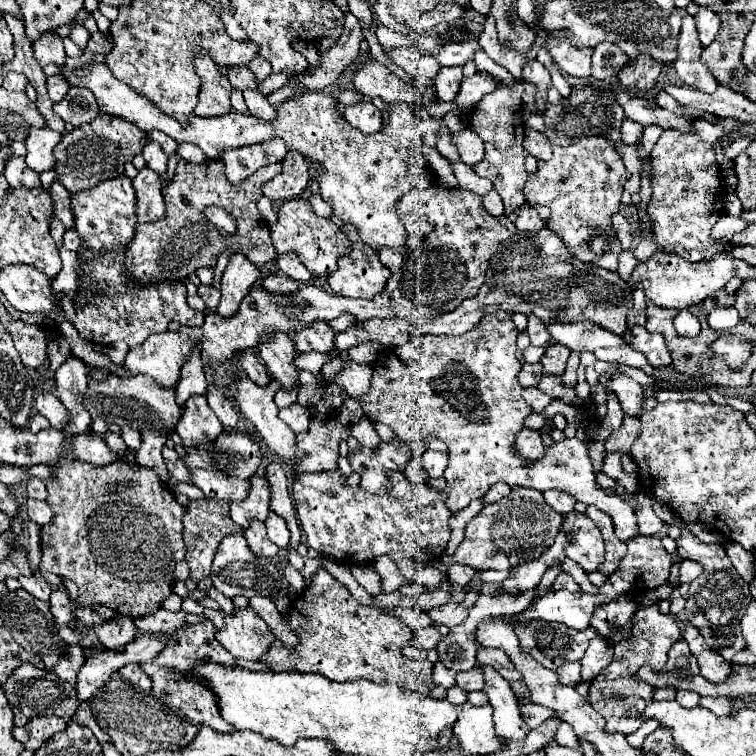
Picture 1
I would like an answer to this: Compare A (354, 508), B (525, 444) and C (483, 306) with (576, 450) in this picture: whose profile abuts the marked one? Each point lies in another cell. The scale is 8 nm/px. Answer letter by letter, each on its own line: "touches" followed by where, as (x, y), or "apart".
A: touches (445, 502)
B: touches (521, 455)
C: touches (473, 326)

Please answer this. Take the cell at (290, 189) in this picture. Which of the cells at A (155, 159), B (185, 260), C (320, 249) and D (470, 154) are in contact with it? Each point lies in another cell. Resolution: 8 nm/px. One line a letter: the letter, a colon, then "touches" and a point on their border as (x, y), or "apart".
A: apart
B: touches (271, 178)
C: touches (292, 197)
D: apart

